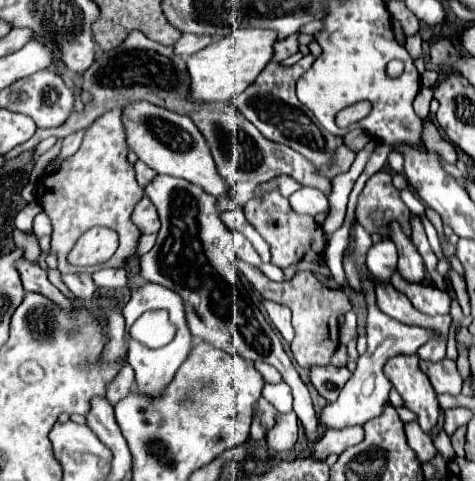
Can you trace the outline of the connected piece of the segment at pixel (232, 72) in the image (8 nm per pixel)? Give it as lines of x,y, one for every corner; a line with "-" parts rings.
240,28
230,36
224,36
204,50
196,52
188,58
188,74
190,74
190,96
196,102
222,102
226,88
234,94
240,94
246,86
250,86
256,76
266,68
266,64
274,56
274,44
278,36
272,30
256,30
256,28

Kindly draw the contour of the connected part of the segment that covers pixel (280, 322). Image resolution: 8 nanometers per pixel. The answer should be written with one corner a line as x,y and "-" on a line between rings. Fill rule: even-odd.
262,300
262,304
264,304
264,308
266,308
268,316
270,316
270,322
280,330
282,338
288,344
292,344
292,340
294,340
294,328
290,324
290,310
284,308
284,306
280,306
280,304
274,304
270,300

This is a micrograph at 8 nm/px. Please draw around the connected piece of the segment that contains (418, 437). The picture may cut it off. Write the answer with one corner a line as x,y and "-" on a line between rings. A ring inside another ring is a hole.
410,422
404,426
406,428
406,436
408,436
408,444
414,448
414,452
420,456
420,460
424,460
424,454
436,454
436,448
432,444
430,434
426,434
418,422

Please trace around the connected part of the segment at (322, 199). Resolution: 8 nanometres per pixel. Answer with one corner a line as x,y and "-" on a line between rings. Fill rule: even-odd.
308,186
294,192
290,196
290,204
298,214
308,214
308,216
316,216
316,212
322,214
322,212
330,210
326,196
322,196
322,192
308,188

